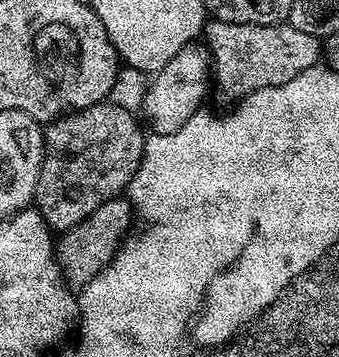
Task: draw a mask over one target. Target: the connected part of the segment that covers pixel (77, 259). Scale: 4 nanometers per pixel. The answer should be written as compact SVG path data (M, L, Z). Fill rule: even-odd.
M126 198L110 199L105 201L85 221L73 225L65 232L62 232L57 239L57 254L59 256L59 269L68 287L81 289L97 273L101 273L111 264L112 257L119 251L124 239L127 238L133 227L133 212L131 204Z

